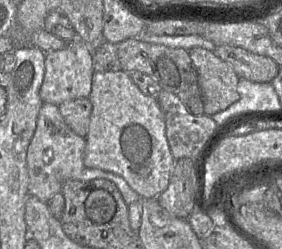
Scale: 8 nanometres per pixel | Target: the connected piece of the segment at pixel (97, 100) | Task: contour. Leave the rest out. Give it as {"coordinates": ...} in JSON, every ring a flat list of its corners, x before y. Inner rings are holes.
{"coordinates":[[124,70,94,71,89,95,92,103,89,131,85,137,84,165,115,173,141,198,157,198,167,187,175,164,166,137,164,113,156,98,145,95]]}

